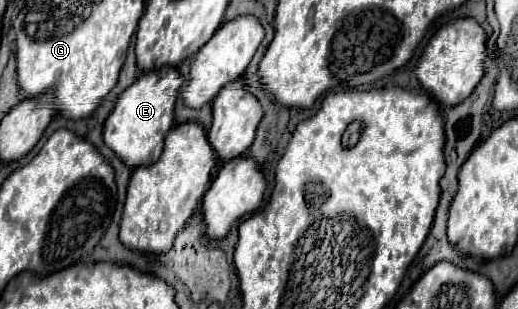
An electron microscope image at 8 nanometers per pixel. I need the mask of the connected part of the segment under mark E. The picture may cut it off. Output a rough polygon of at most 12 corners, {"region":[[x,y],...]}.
{"region":[[142,73],[118,97],[104,143],[128,165],[154,163],[184,79]]}

